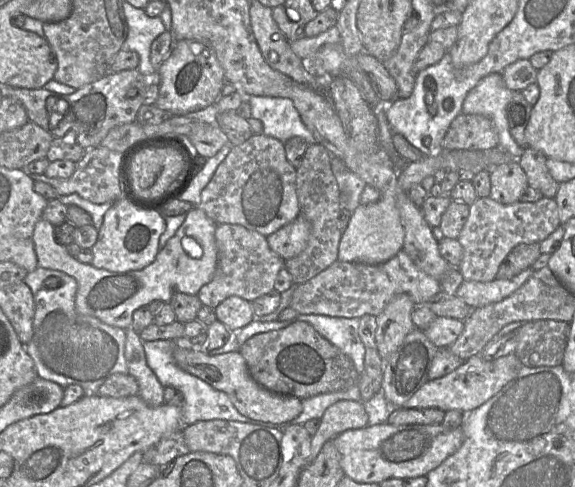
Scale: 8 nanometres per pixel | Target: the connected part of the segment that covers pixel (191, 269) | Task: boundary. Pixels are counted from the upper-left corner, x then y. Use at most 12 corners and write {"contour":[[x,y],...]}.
{"contour":[[194,207],[150,265],[124,273],[70,256],[44,218],[39,267],[76,280],[78,313],[126,330],[133,312],[197,295],[216,227]]}

